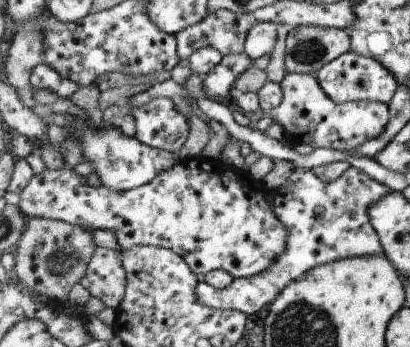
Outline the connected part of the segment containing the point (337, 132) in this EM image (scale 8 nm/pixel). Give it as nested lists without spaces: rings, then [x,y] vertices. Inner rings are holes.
[[[286,73],[279,84],[283,88],[284,98],[276,108],[269,111],[269,115],[282,127],[284,137],[293,144],[311,144],[314,148],[331,148],[344,153],[355,152],[366,141],[385,133],[391,119],[390,105],[385,102],[365,100],[339,104],[333,101],[313,74]]]

